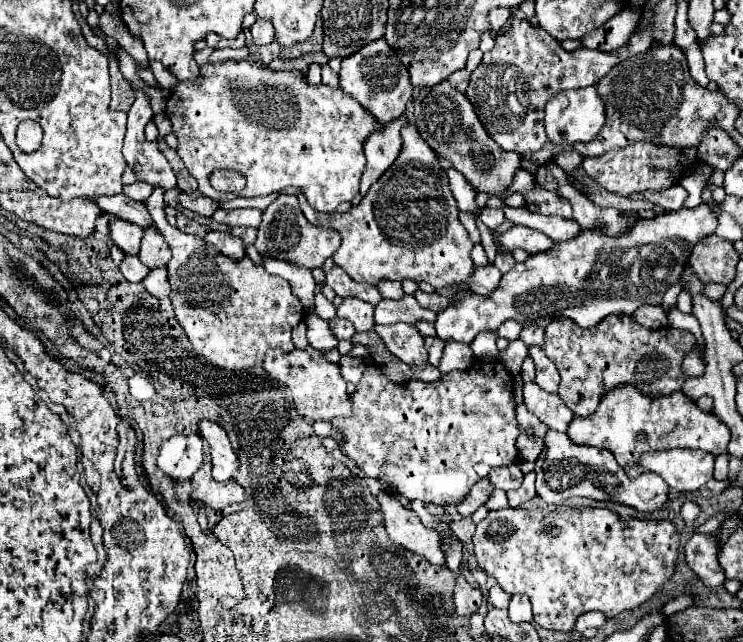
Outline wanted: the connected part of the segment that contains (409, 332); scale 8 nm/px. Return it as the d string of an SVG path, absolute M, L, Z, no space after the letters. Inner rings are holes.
M406 323L374 325L374 331L382 337L386 347L406 365L410 365L410 367L428 365L424 337L416 331L416 327L406 325Z

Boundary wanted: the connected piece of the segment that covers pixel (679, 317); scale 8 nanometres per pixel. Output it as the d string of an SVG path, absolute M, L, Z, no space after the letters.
M672 306L670 308L670 312L668 315L668 321L669 321L669 326L677 329L690 331L696 337L697 343L700 347L700 353L702 354L701 358L705 363L705 359L703 355L705 349L705 342L702 336L699 322L696 319L696 317L692 315L692 313L690 314L682 313L676 308L676 306Z

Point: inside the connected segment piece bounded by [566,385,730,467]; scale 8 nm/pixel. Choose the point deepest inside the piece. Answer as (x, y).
(627, 423)

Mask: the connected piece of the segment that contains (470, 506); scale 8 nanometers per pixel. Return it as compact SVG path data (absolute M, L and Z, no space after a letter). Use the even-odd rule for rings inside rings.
M484 477L484 479L480 479L474 487L472 487L472 491L456 505L456 509L458 509L458 513L462 515L462 517L470 517L480 505L484 505L486 503L486 499L488 499L488 495L492 493L492 485L490 485L490 481Z

